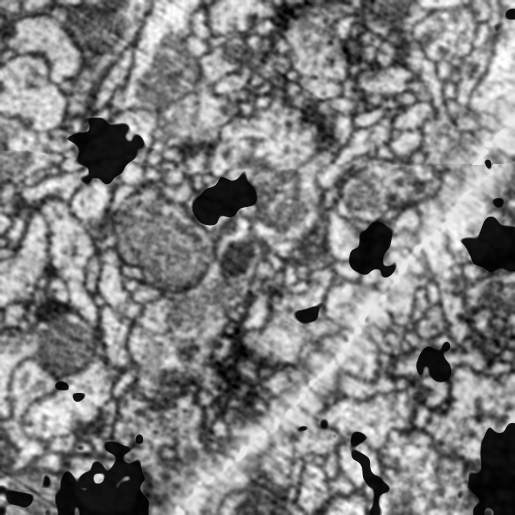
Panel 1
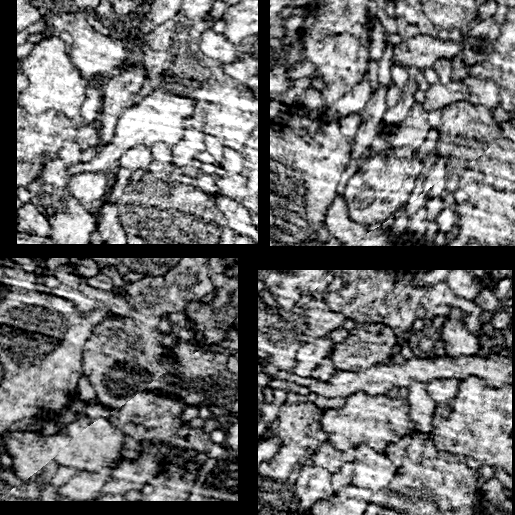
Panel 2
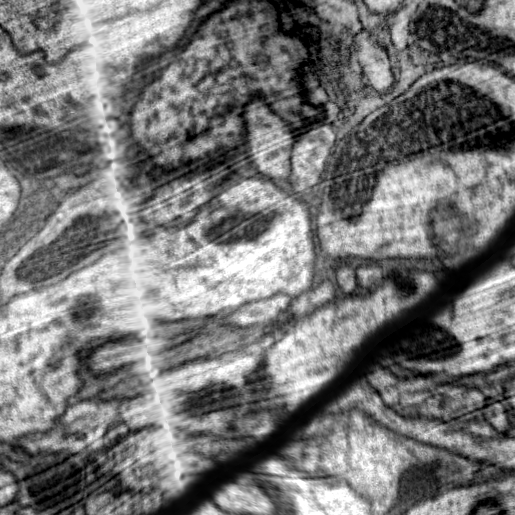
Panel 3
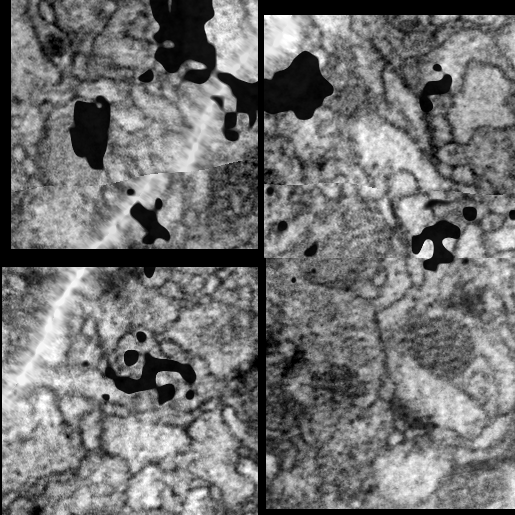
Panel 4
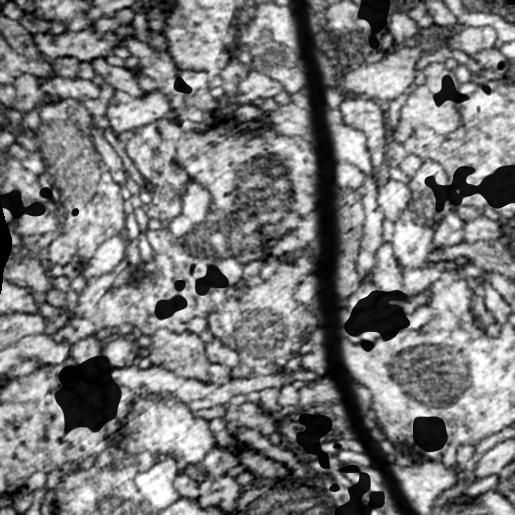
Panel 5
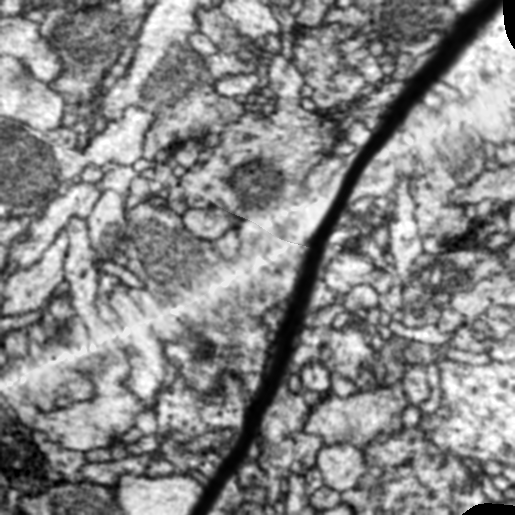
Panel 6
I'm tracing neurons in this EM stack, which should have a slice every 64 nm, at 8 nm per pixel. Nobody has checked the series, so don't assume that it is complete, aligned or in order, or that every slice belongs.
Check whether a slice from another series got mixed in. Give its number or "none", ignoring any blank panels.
3

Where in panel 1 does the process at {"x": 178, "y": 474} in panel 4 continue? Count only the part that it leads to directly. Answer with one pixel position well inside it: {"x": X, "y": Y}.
{"x": 332, "y": 465}

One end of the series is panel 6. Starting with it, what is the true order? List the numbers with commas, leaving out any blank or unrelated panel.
6, 1, 4, 2, 5

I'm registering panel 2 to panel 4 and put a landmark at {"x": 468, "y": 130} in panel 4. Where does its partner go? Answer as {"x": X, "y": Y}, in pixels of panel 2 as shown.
{"x": 64, "y": 112}

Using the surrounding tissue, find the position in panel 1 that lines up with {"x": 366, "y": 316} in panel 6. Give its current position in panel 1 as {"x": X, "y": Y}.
{"x": 377, "y": 326}

